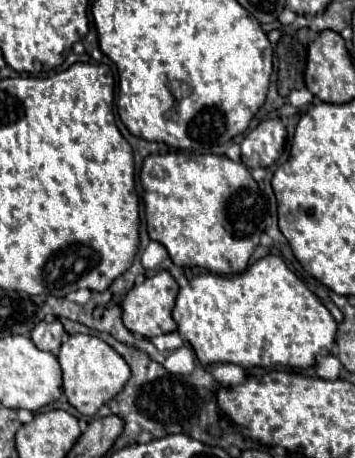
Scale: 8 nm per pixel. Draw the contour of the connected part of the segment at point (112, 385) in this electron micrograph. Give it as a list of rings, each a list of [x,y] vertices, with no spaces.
[[[65,334],[58,361],[64,371],[64,393],[72,407],[82,415],[94,415],[104,403],[108,403],[130,379],[130,367],[108,343],[90,334]]]

